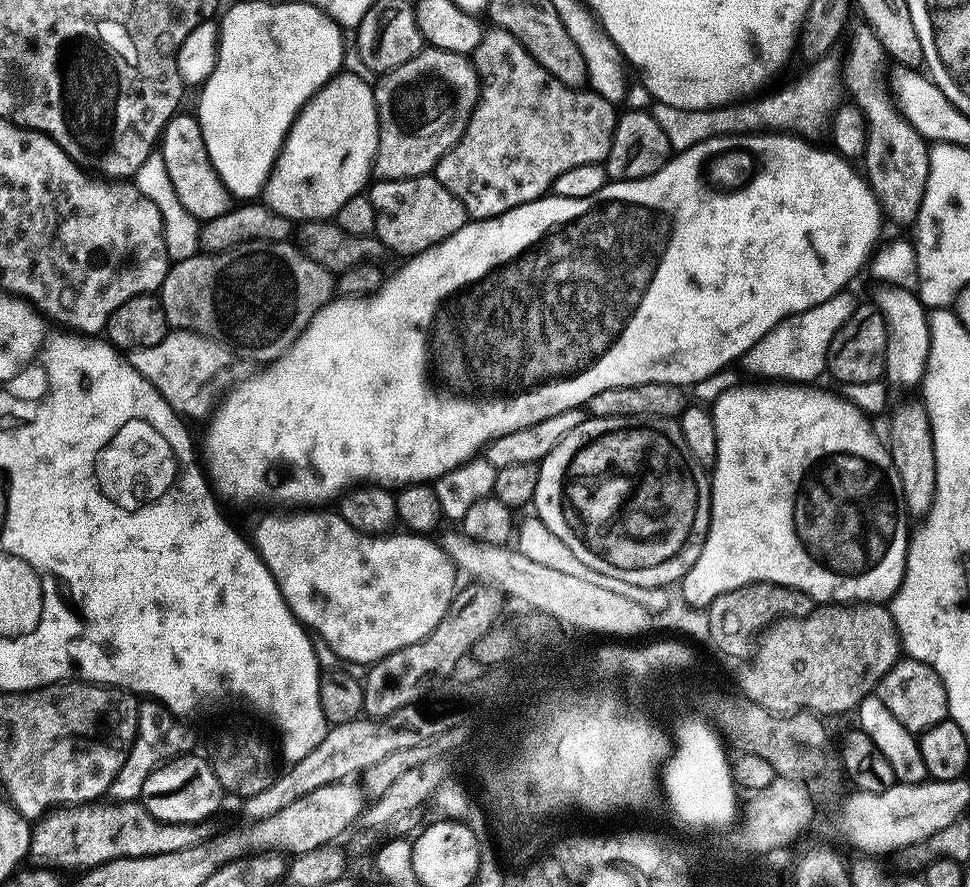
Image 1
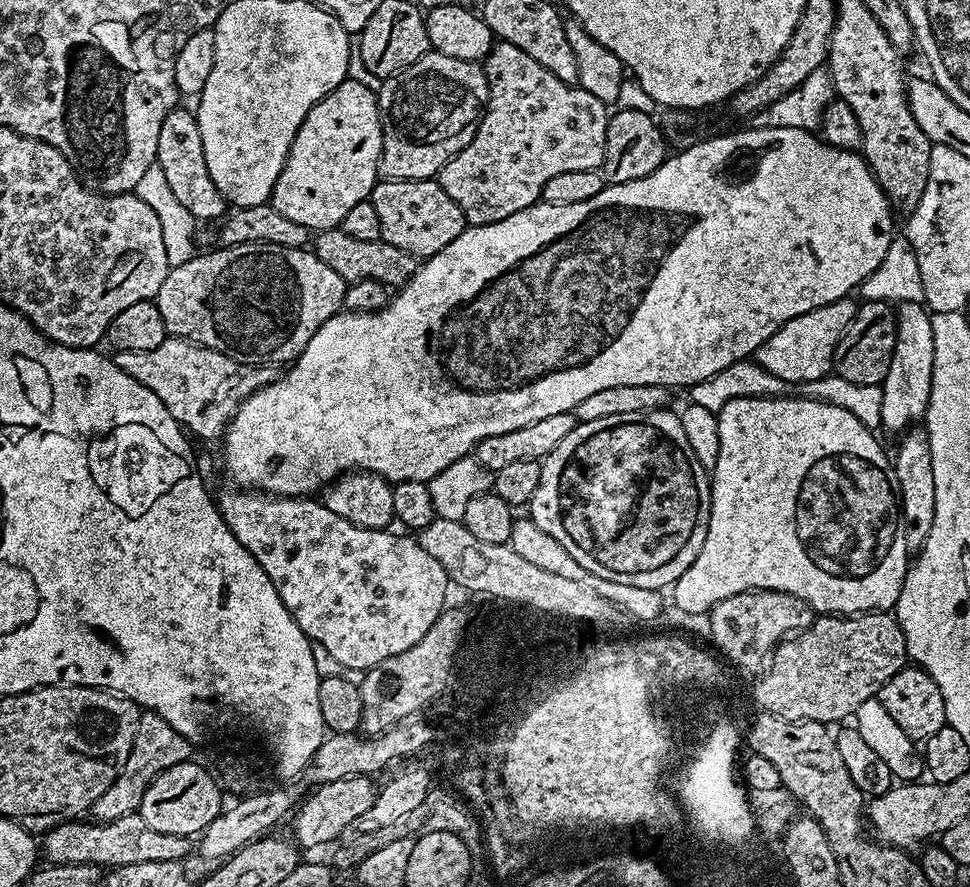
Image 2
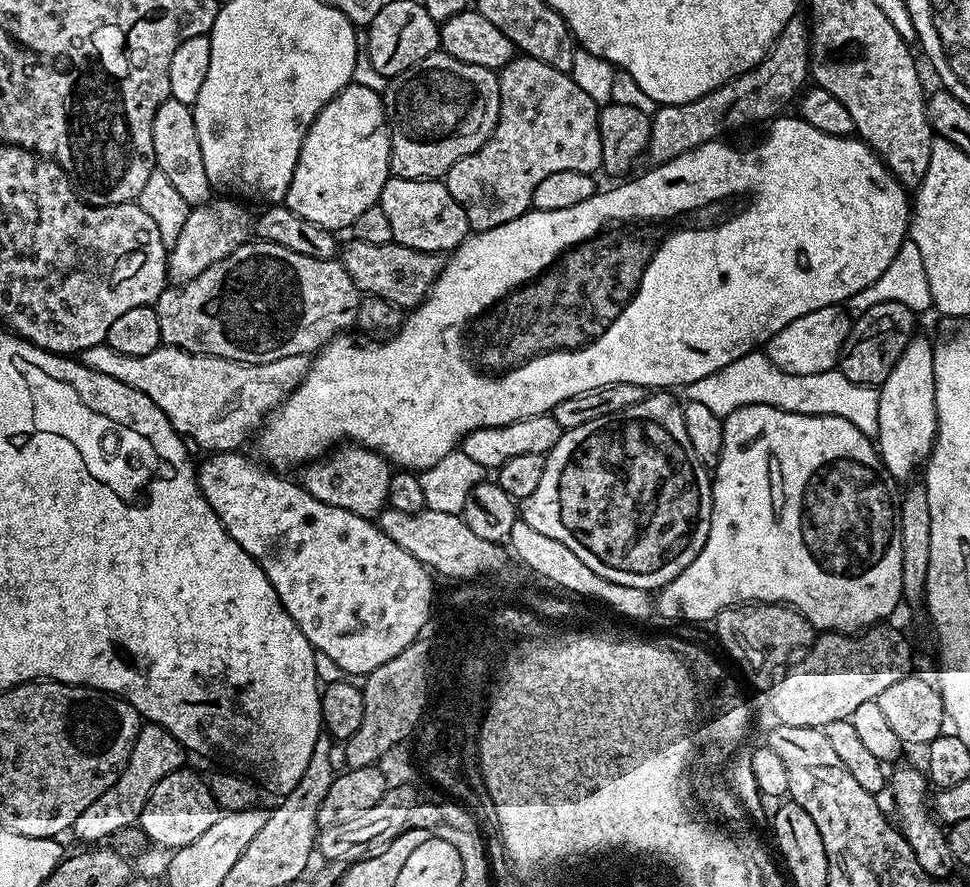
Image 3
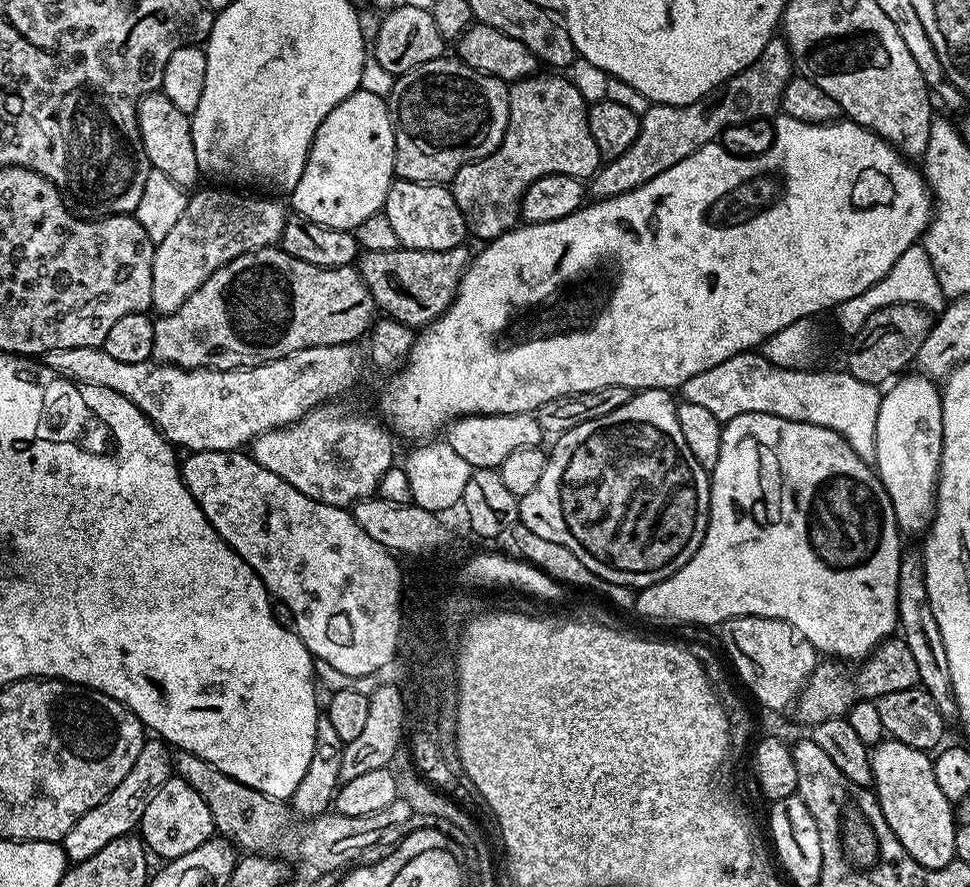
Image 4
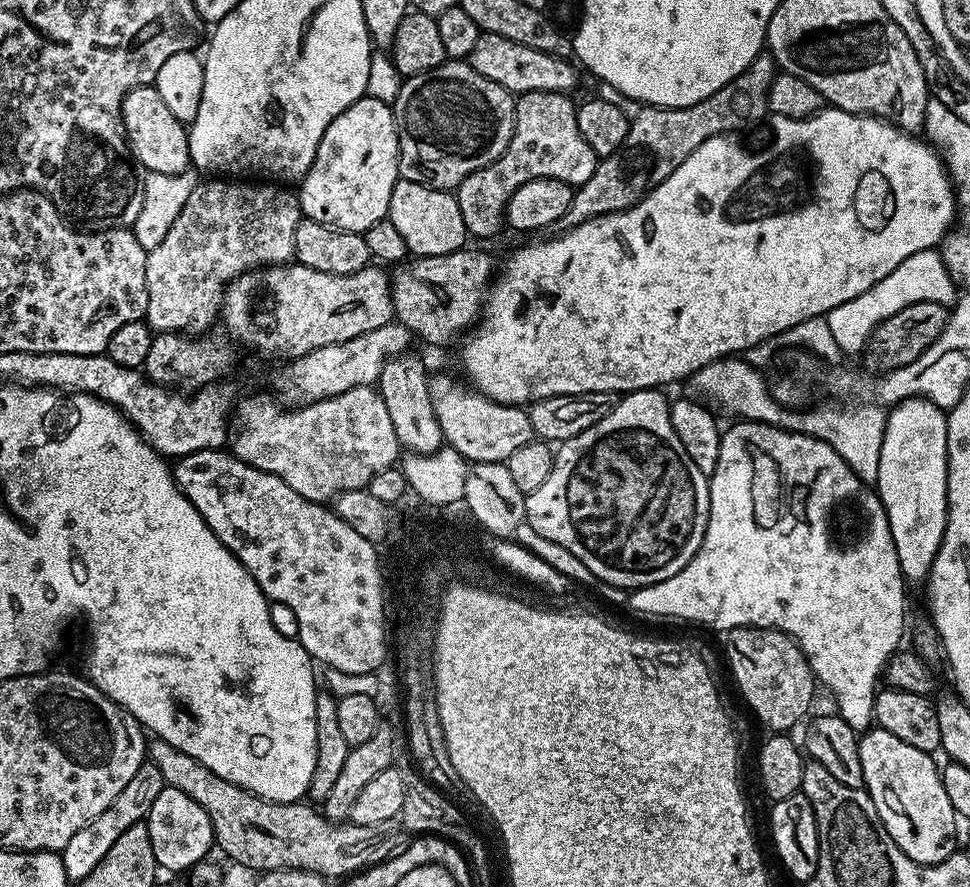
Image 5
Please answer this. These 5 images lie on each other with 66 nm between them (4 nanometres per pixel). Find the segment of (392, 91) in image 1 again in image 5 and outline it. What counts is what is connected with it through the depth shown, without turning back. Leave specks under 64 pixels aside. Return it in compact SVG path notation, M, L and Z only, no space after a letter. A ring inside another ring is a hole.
M445 59L443 64L407 77L401 83L397 98L391 103L396 119L400 147L400 179L425 184L431 188L455 190L474 170L490 166L510 146L516 125L516 102L498 82L482 78L478 70L462 60Z

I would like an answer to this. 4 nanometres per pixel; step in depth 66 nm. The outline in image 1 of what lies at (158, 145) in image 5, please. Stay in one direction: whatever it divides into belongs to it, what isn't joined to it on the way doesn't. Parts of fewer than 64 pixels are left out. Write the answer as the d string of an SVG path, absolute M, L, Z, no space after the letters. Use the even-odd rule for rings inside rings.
M177 114L168 121L168 125L162 131L164 146L161 145L158 151L166 162L166 174L170 174L170 182L174 191L178 193L182 206L186 206L186 210L190 210L190 214L194 214L196 220L203 222L231 212L234 198L222 182L218 170L214 170L210 162L199 119L195 115L184 115Z

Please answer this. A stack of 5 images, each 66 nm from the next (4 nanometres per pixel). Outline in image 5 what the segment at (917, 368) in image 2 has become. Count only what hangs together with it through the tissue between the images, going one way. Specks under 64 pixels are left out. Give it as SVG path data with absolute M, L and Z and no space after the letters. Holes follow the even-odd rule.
M919 398L891 405L887 417L874 488L890 522L900 573L905 581L924 582L948 521L948 418L945 409Z

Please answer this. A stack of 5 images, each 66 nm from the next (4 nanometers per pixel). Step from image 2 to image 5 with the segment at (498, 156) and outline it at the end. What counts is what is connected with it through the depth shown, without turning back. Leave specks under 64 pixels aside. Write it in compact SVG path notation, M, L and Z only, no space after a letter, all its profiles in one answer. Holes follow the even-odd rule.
M521 92L515 97L516 125L510 146L490 166L474 170L454 190L469 237L488 240L500 224L502 228L504 211L518 186L534 178L558 178L579 186L594 174L598 158L590 150L590 142L582 138L582 130L578 130L577 105L572 104L572 98L563 92Z

